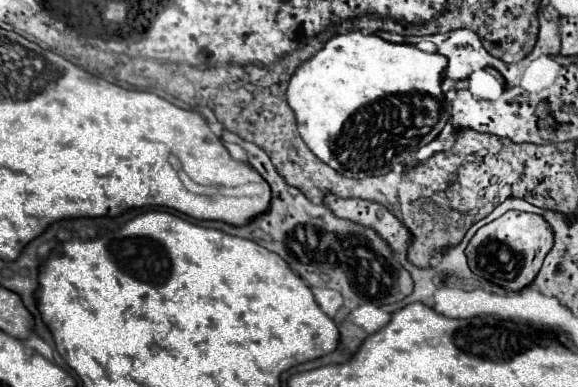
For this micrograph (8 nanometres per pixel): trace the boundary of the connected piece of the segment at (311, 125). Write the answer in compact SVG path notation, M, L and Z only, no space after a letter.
M349 32L333 36L309 62L303 62L287 88L287 102L295 112L297 128L309 150L335 172L347 178L367 178L391 172L407 156L435 140L451 120L441 90L447 58L429 54L411 44L385 42L377 34Z

